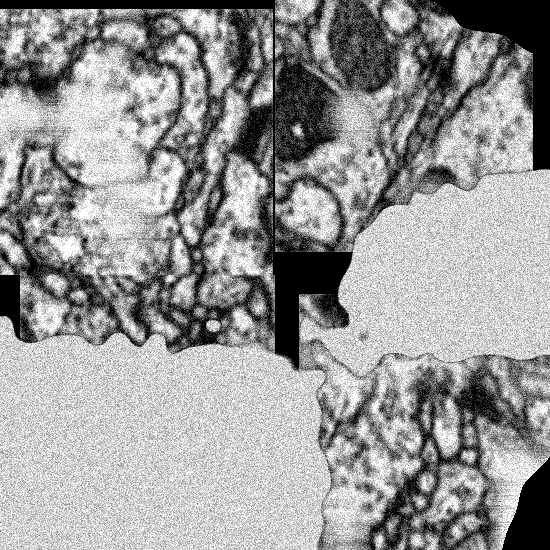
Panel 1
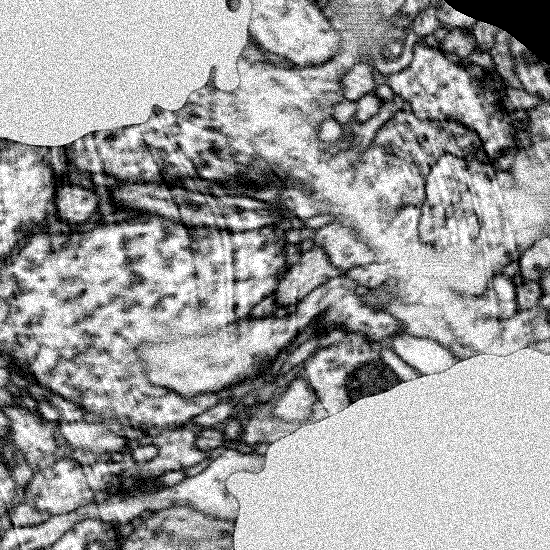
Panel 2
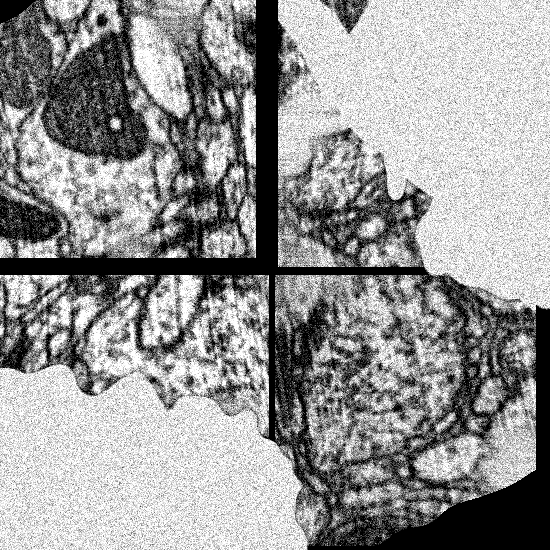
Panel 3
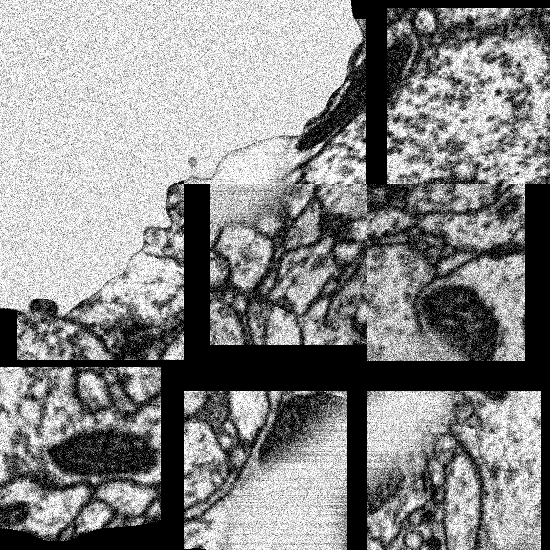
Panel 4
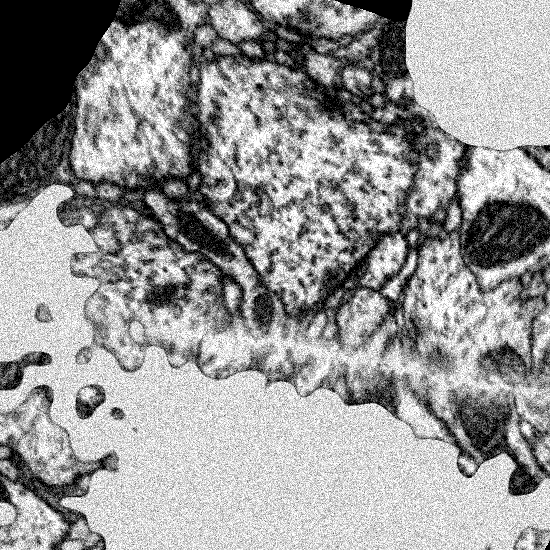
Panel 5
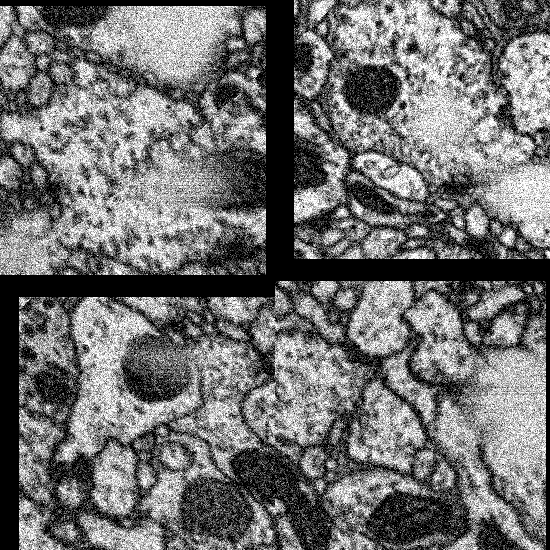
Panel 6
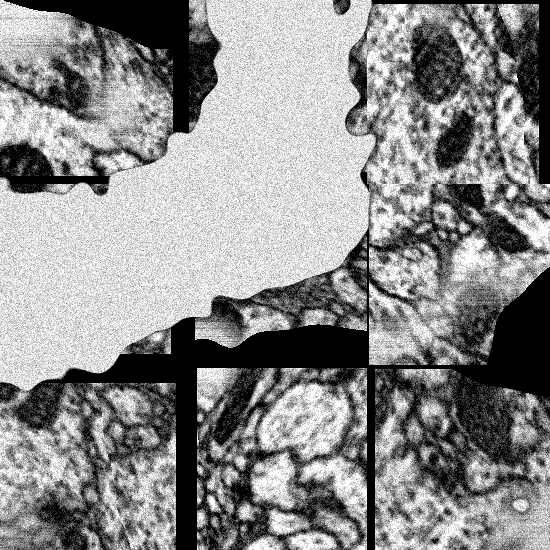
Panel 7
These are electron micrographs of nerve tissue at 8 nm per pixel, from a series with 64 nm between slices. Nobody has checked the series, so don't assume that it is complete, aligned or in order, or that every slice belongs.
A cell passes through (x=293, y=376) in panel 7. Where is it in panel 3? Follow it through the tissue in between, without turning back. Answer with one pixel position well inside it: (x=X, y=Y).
(x=290, y=236)

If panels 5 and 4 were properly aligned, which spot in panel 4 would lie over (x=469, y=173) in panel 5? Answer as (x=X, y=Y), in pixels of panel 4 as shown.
(x=491, y=254)

